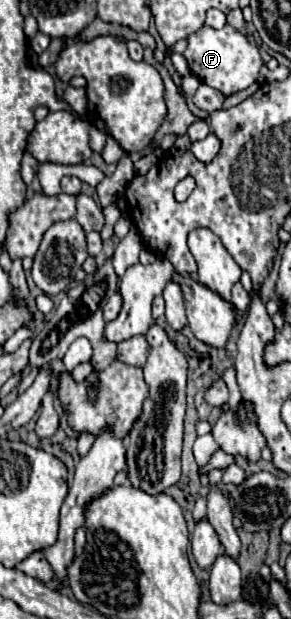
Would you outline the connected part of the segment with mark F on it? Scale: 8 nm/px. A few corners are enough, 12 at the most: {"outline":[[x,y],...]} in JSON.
{"outline":[[226,24],[188,36],[190,70],[232,96],[258,80],[260,52]]}

